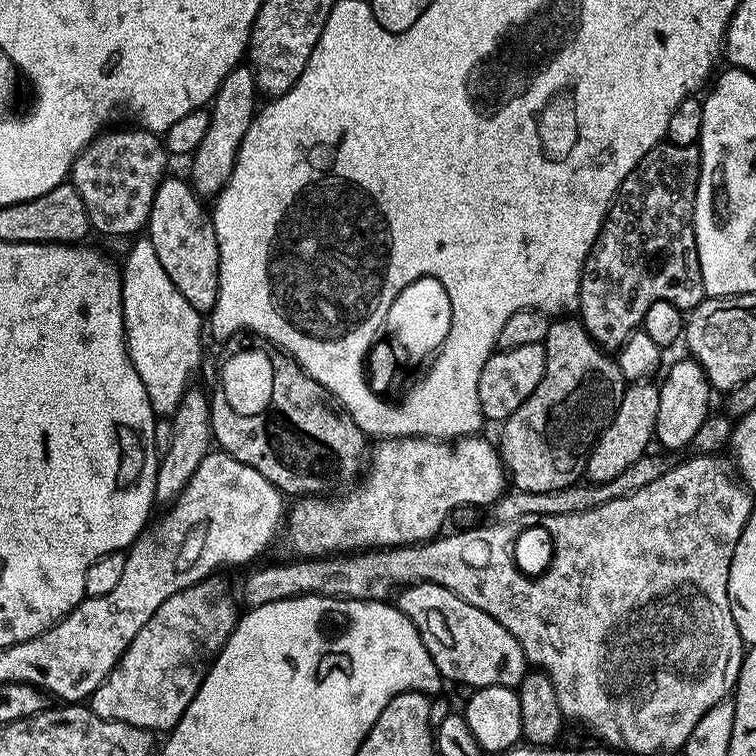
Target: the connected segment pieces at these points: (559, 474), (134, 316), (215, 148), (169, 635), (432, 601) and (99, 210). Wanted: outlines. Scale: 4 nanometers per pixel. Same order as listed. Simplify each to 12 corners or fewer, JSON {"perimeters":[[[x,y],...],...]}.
{"perimeters":[[[556,318],[534,394],[503,421],[516,488],[585,475],[622,402],[617,361]],[[154,242],[122,263],[124,341],[157,417],[200,364],[202,314]],[[241,62],[210,101],[190,183],[219,196],[258,111],[256,73]],[[220,578],[166,598],[92,691],[167,733],[236,628]],[[446,586],[394,603],[445,681],[524,681],[518,638]],[[145,128],[105,130],[72,163],[89,225],[145,231],[170,161]]]}

